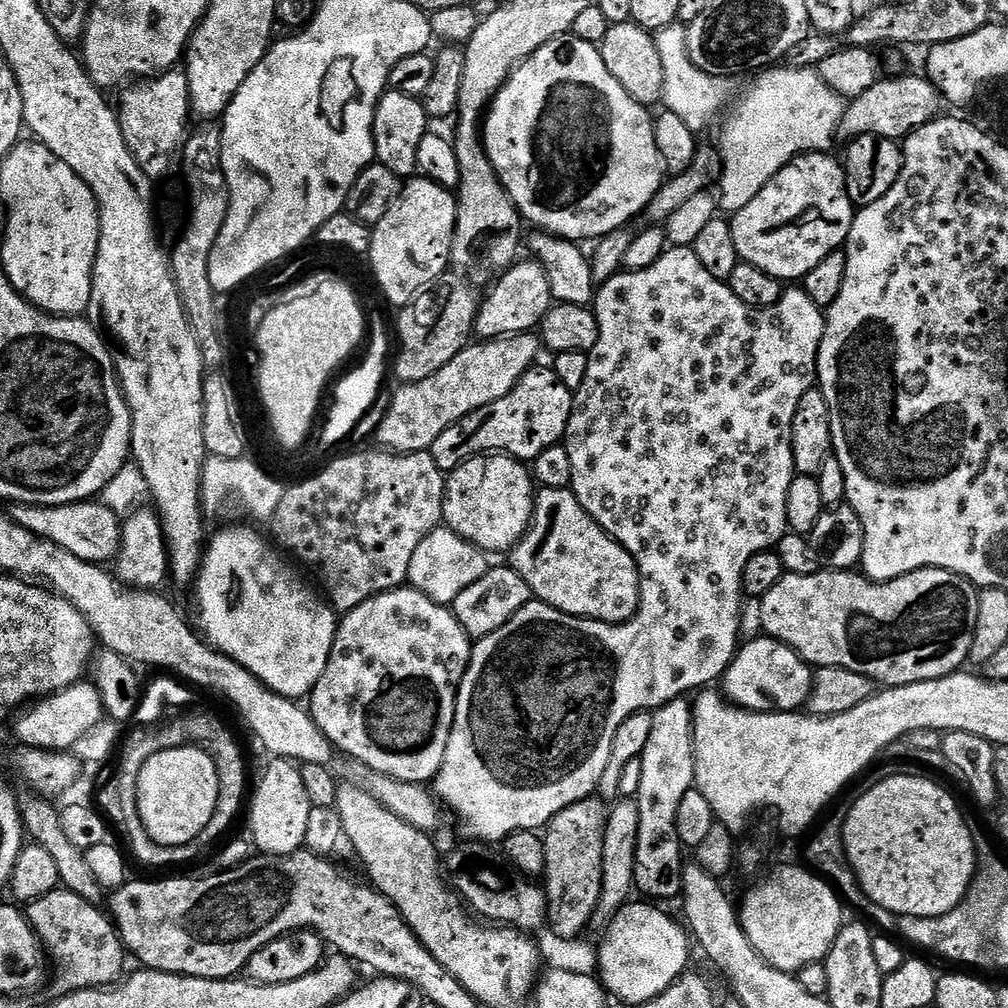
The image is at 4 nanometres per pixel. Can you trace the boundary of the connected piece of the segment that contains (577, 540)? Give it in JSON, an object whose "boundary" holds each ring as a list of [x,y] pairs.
{"boundary":[[[571,487],[540,488],[537,491],[532,525],[516,543],[511,556],[511,563],[522,582],[530,586],[533,597],[568,616],[600,620],[604,624],[624,624],[640,609],[640,569],[634,558],[613,536],[602,530],[600,523],[578,502]]]}

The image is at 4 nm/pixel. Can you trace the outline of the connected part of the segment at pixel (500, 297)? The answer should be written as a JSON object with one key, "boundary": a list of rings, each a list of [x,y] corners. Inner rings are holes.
{"boundary":[[[535,258],[521,259],[512,265],[507,272],[501,272],[492,293],[479,301],[476,310],[474,332],[481,341],[502,340],[505,336],[518,336],[539,329],[544,315],[554,301],[546,270]],[[480,335],[480,336],[479,336]]]}

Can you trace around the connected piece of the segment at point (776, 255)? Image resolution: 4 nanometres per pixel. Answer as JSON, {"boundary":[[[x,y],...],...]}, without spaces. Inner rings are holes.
{"boundary":[[[805,152],[802,156],[795,156],[781,172],[770,178],[770,182],[766,182],[756,197],[731,217],[734,246],[738,246],[743,263],[758,266],[758,270],[766,270],[766,274],[781,282],[800,282],[810,270],[814,270],[814,266],[818,266],[818,262],[822,262],[822,258],[826,258],[826,254],[843,249],[847,244],[858,205],[848,187],[848,173],[844,171],[843,163],[828,155],[832,154]]]}

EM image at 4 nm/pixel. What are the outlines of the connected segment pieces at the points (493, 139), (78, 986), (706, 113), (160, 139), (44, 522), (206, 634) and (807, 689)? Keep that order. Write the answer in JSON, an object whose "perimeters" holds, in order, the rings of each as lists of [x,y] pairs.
{"perimeters":[[[[565,34],[546,42],[546,46],[542,46],[534,55],[518,64],[506,83],[500,88],[500,92],[493,98],[482,121],[484,153],[494,166],[502,186],[515,202],[516,209],[527,223],[529,220],[530,223],[537,224],[535,227],[539,231],[560,236],[564,240],[595,242],[601,236],[631,225],[633,223],[631,220],[645,211],[648,203],[655,198],[656,192],[661,188],[662,165],[658,146],[654,142],[654,116],[653,113],[648,112],[651,111],[645,105],[634,102],[634,98],[630,98],[630,94],[626,94],[626,89],[616,81],[614,74],[606,70],[606,62],[602,62],[602,54],[597,45],[586,42],[581,36]]],[[[62,886],[27,905],[26,915],[44,945],[47,955],[58,960],[58,979],[52,986],[53,997],[69,996],[84,988],[107,988],[125,975],[126,949],[116,925],[107,915],[100,913],[95,904],[67,892]]],[[[677,22],[661,28],[655,33],[658,55],[662,57],[662,74],[664,75],[663,107],[667,111],[678,114],[686,126],[690,126],[693,132],[700,134],[702,130],[716,116],[720,108],[720,84],[715,76],[698,70],[688,57],[688,30],[685,25]]],[[[177,66],[151,78],[129,83],[120,94],[118,119],[122,138],[142,174],[146,174],[150,181],[159,182],[171,168],[173,171],[190,128],[188,75],[183,67]]],[[[95,499],[58,506],[13,503],[10,515],[14,522],[18,522],[35,536],[41,536],[62,546],[62,550],[70,550],[70,554],[91,564],[107,565],[115,561],[116,553],[120,551],[121,517],[113,513],[103,502],[97,502]]],[[[228,528],[209,539],[194,582],[199,631],[210,646],[250,670],[272,692],[302,700],[311,695],[326,668],[339,619],[336,610],[319,593],[316,595],[282,560],[283,555],[274,550],[250,528]]],[[[760,634],[757,640],[739,645],[735,658],[728,663],[728,669],[723,674],[722,692],[737,708],[746,708],[750,712],[794,712],[807,705],[812,693],[813,675],[813,669],[793,648],[786,646],[781,640],[773,640],[767,634]]]]}

